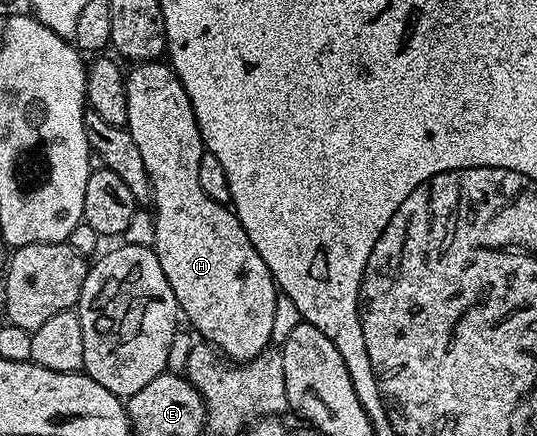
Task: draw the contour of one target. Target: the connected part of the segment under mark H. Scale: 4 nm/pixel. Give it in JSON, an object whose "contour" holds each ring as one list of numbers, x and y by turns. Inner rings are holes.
{"contour":[[148,60,134,65,132,72,126,73,127,101,129,102,129,118,126,129,130,132,133,142,137,142,137,150,141,150,141,159,145,162,145,174,149,174,151,183,151,198,153,209,155,208,155,241,153,247,157,254,157,262,161,262,161,270,165,270,165,278,169,278,169,286,173,286,173,294,179,303,179,311,192,324,190,327,196,333,200,332,202,339,206,343,214,344,228,360,236,362,246,362,252,360,257,354,261,354,271,344,271,331,273,330,273,310,275,309,275,297,277,289,275,280,271,276,269,266,261,262,261,254,253,250,253,242,249,242,249,234,241,226,239,219,235,217,234,211,228,205,221,202,213,202,205,190,201,190,201,181,197,178,197,166,201,166,201,158,205,151,203,139,197,126,197,118,193,114,193,106,189,102,189,94,185,94,185,86,177,78,177,74,171,68,170,63,159,60]]}

